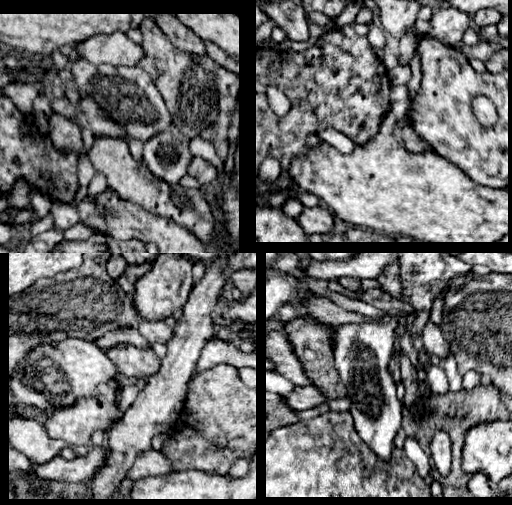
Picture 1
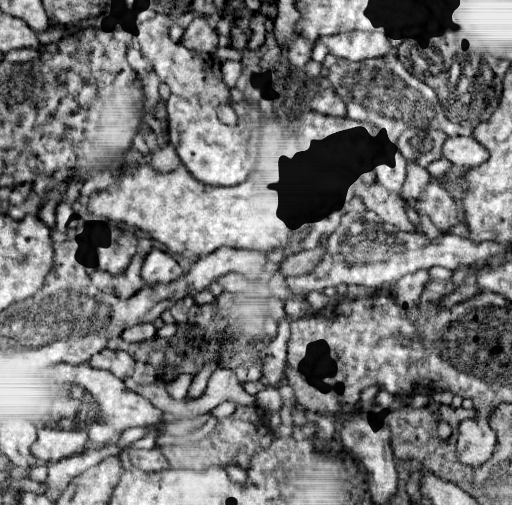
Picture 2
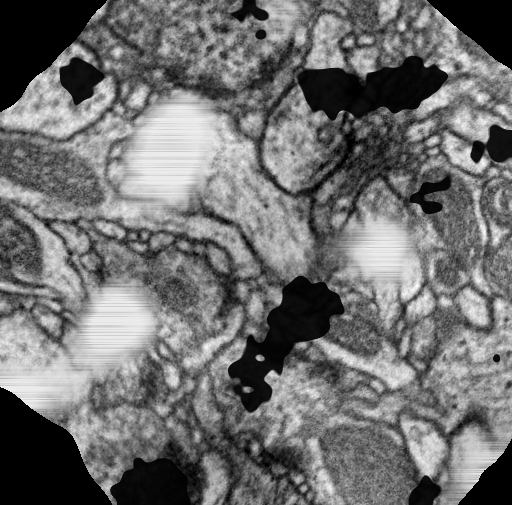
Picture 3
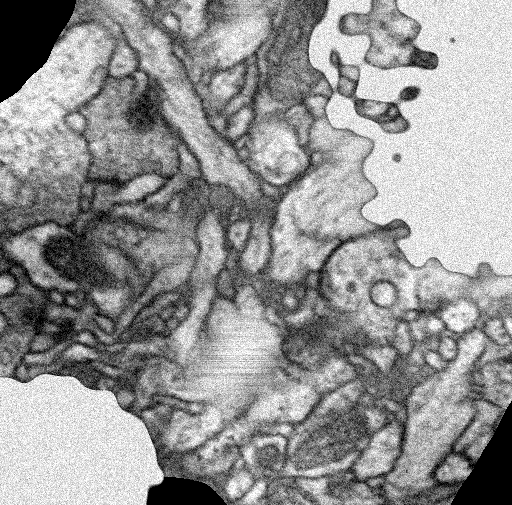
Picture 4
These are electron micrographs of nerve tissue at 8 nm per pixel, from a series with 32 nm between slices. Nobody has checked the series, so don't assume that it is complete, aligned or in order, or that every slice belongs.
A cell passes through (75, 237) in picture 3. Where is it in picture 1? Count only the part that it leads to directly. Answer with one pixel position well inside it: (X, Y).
(128, 360)

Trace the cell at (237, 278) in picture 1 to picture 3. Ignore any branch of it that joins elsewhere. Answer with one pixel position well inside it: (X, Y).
(216, 259)

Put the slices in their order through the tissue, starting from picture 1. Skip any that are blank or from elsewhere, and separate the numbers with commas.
1, 4, 2, 3

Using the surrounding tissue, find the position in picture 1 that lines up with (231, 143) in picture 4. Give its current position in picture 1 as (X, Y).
(172, 329)

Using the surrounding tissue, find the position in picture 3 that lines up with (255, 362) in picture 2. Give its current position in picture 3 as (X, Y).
(182, 335)

